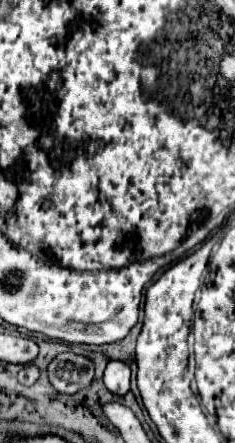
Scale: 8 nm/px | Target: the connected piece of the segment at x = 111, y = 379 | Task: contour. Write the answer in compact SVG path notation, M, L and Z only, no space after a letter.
M109 360L105 374L103 374L103 382L107 386L107 390L111 390L117 396L123 396L129 390L129 380L131 380L131 370L125 362L121 360Z

